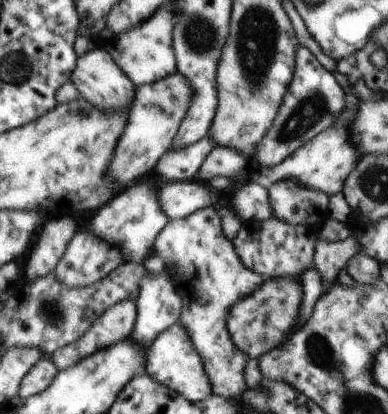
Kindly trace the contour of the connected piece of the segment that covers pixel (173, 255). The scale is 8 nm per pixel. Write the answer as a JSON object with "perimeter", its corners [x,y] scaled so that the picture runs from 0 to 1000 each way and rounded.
{"perimeter":[[[534,500],[482,527],[436,531],[394,585],[394,616],[410,618],[428,643],[451,647],[456,710],[472,725],[459,778],[518,860],[549,954],[611,961],[637,942],[631,879],[642,860],[601,831],[585,797],[585,763],[595,739],[673,696],[683,671],[626,643],[601,587],[575,565],[570,519],[572,512]]]}

